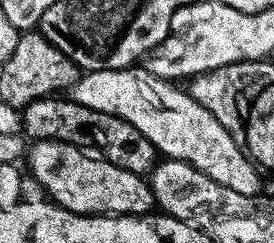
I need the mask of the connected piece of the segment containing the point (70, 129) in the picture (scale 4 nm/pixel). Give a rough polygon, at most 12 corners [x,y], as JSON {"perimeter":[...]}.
{"perimeter":[[52,96],[22,107],[28,139],[94,149],[150,175],[155,145],[133,124]]}

